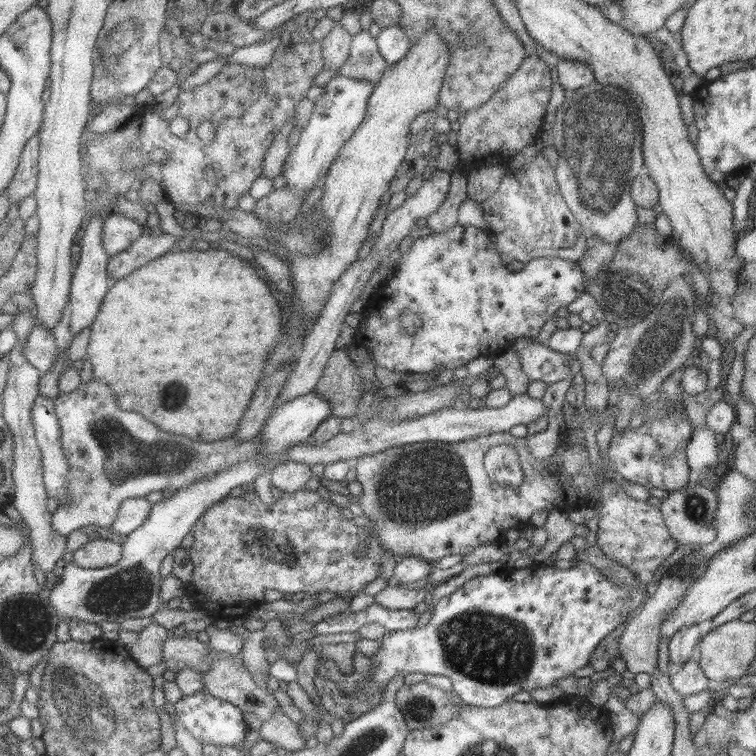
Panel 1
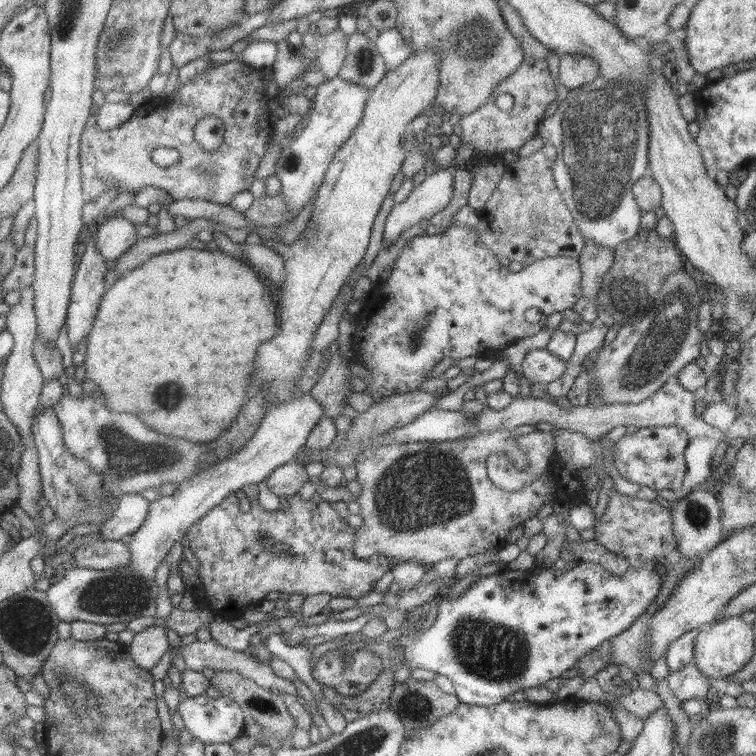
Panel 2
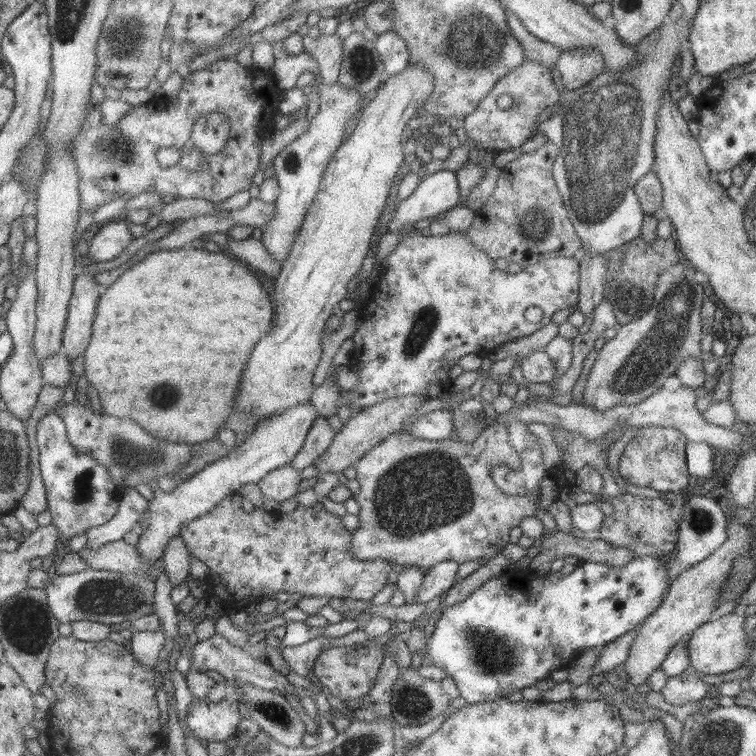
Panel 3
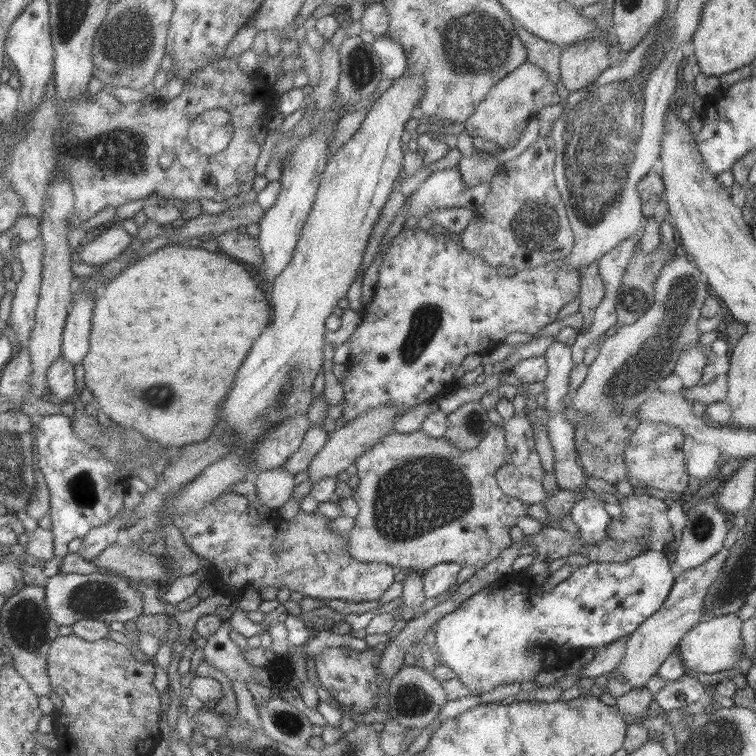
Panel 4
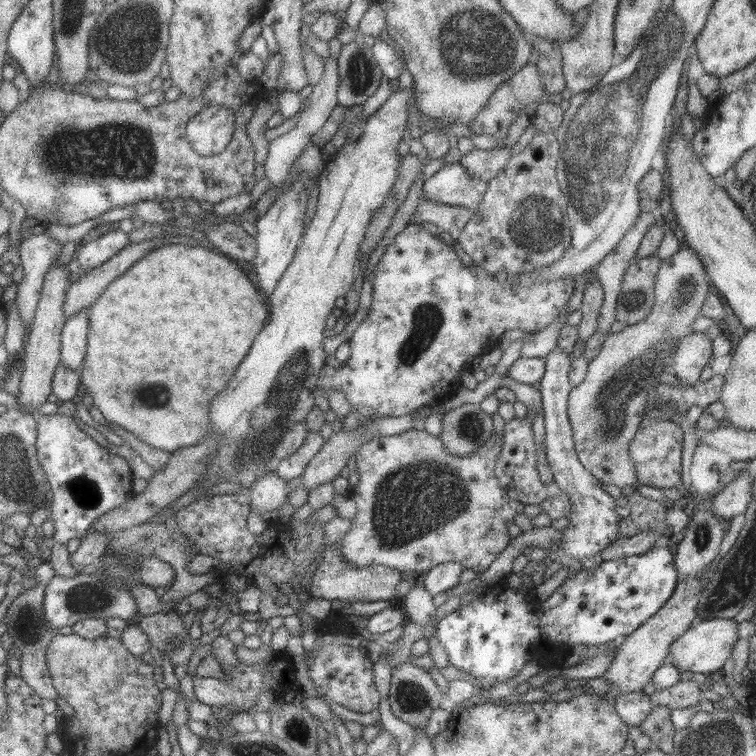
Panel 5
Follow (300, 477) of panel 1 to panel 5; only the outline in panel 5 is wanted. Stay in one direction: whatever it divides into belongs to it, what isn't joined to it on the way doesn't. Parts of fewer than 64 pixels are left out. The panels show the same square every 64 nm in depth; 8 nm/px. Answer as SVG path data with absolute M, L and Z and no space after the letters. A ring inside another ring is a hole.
M269 470L267 474L259 475L246 492L249 497L250 515L262 518L264 513L277 510L279 506L283 506L289 492L287 480L283 480L274 471Z

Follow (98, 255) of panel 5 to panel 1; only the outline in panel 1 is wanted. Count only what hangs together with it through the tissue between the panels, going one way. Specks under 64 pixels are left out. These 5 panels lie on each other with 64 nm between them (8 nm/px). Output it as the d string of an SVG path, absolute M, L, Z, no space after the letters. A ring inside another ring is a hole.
M116 209L107 212L101 227L101 244L107 256L115 256L123 252L139 235L143 234L142 225L137 221L126 218Z

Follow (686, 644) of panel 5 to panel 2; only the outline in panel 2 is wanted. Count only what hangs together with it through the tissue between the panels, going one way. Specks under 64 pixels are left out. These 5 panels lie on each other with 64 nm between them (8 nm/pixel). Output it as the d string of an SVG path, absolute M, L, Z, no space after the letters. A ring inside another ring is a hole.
M740 615L713 621L706 625L695 635L693 641L694 664L707 678L728 678L733 673L739 672L754 653L753 626L747 624Z

